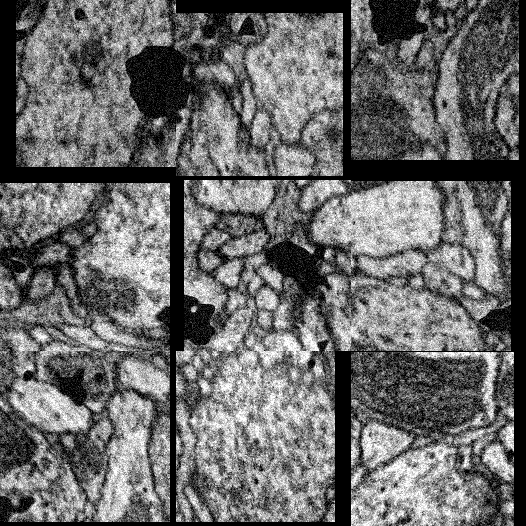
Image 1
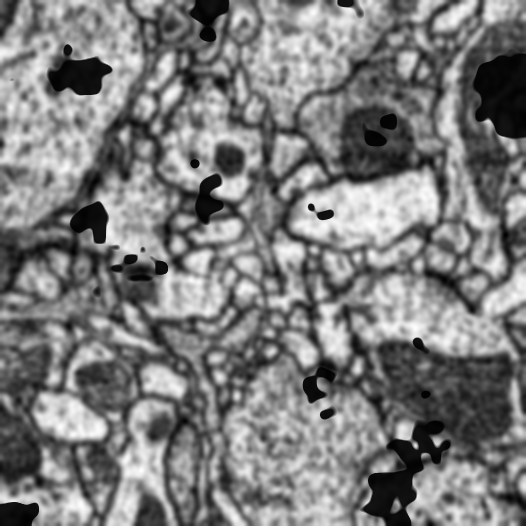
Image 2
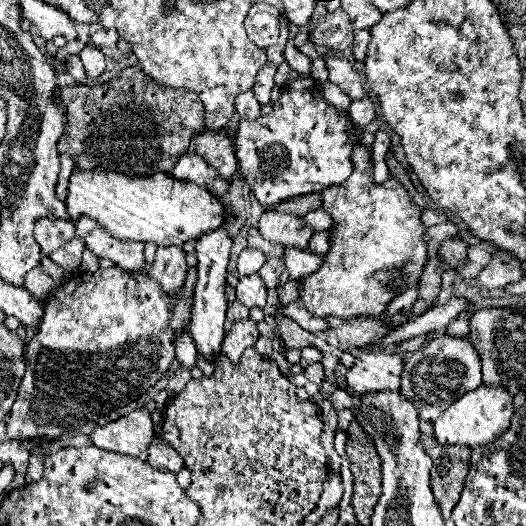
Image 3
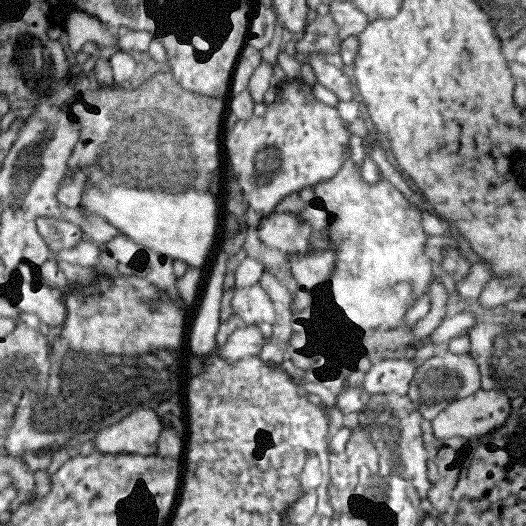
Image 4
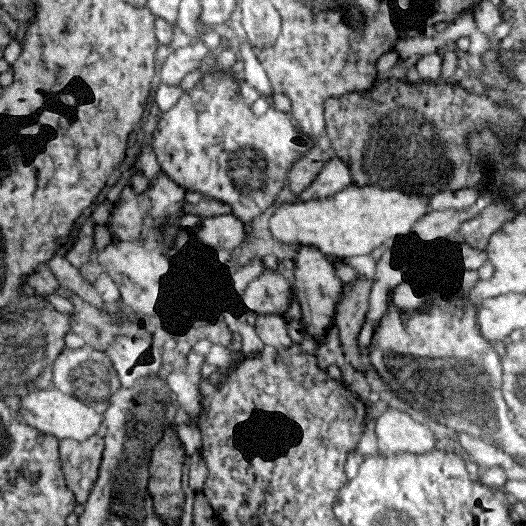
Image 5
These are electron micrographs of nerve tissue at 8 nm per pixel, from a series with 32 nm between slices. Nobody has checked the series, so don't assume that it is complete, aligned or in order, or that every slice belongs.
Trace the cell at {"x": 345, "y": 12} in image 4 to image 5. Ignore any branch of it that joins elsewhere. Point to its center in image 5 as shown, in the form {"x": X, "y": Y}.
{"x": 164, "y": 3}

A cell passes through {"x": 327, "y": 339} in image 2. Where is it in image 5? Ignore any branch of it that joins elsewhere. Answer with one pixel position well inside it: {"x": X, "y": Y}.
{"x": 318, "y": 287}

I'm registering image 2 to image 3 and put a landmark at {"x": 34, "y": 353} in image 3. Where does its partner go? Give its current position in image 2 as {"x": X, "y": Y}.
{"x": 510, "y": 361}

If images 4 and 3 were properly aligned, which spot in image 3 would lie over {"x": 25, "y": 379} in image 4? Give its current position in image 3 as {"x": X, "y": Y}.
{"x": 0, "y": 375}

